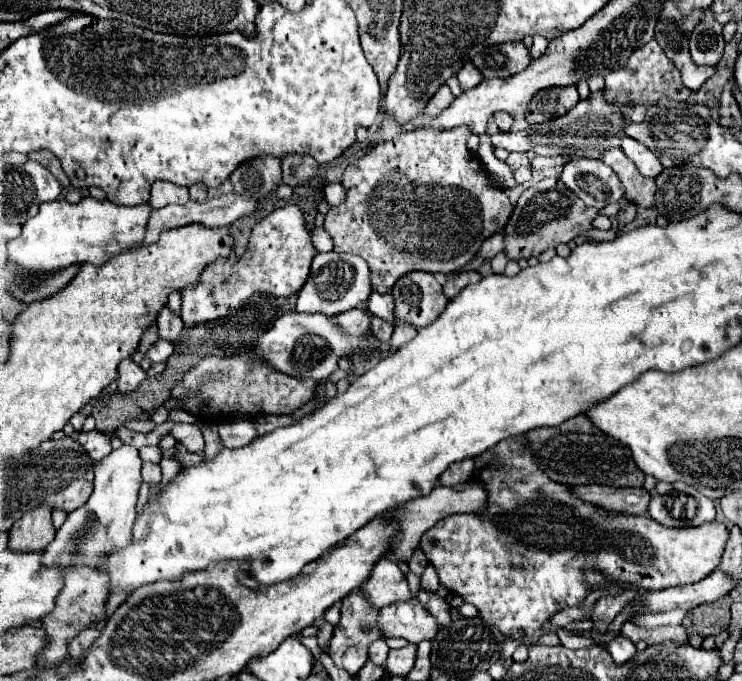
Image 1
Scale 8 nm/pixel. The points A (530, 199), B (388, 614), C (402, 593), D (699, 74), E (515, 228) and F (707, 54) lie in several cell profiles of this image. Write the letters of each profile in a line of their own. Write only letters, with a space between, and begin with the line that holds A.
A E
B
C
D
F

